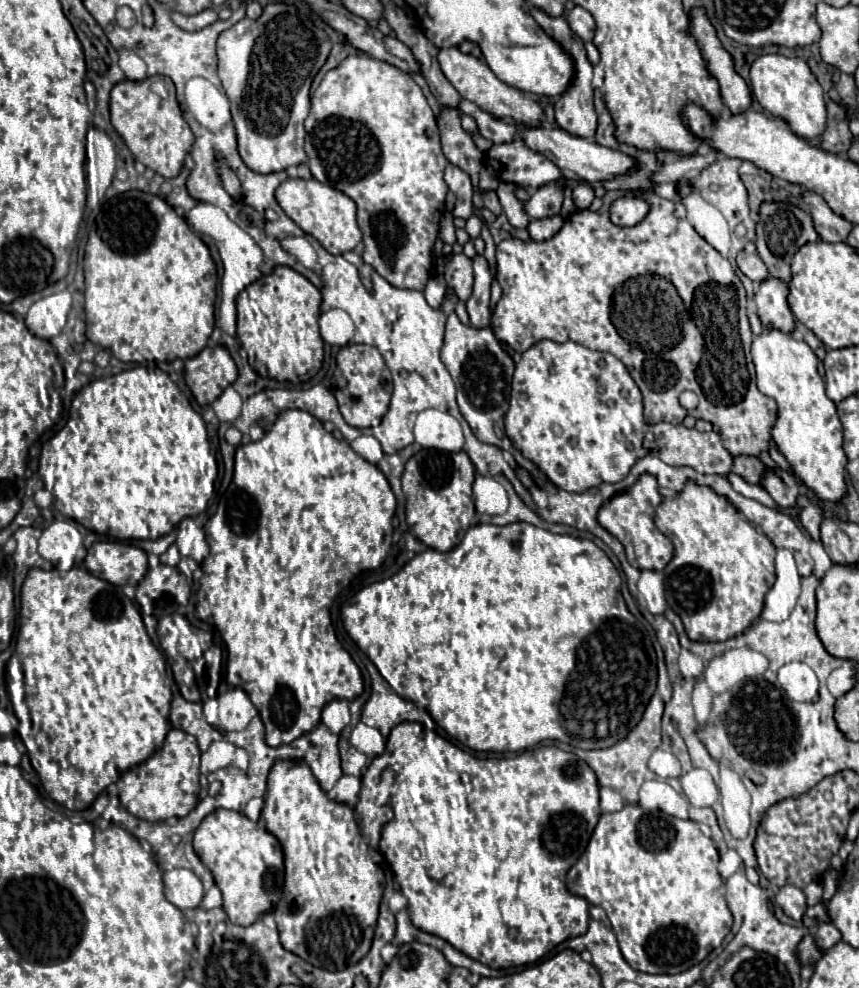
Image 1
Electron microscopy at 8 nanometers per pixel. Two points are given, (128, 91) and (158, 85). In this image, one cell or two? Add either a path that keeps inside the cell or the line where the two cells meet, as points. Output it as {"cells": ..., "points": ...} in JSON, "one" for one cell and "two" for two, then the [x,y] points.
{"cells":"one","points":[[144,87]]}

